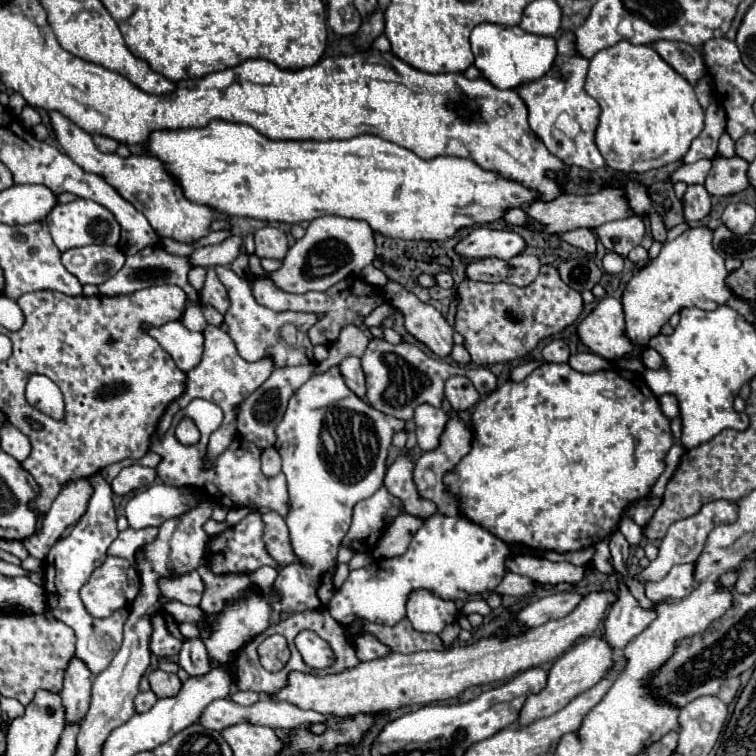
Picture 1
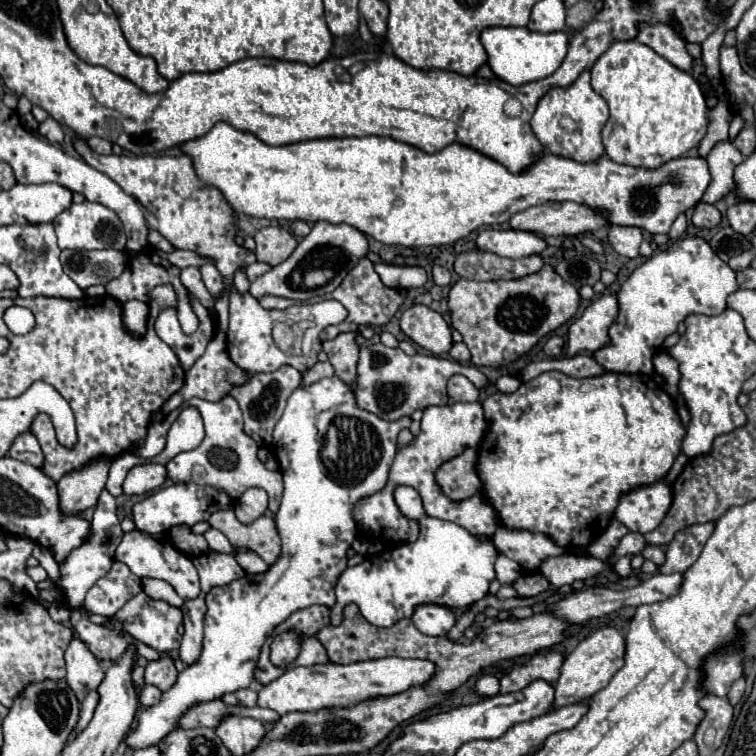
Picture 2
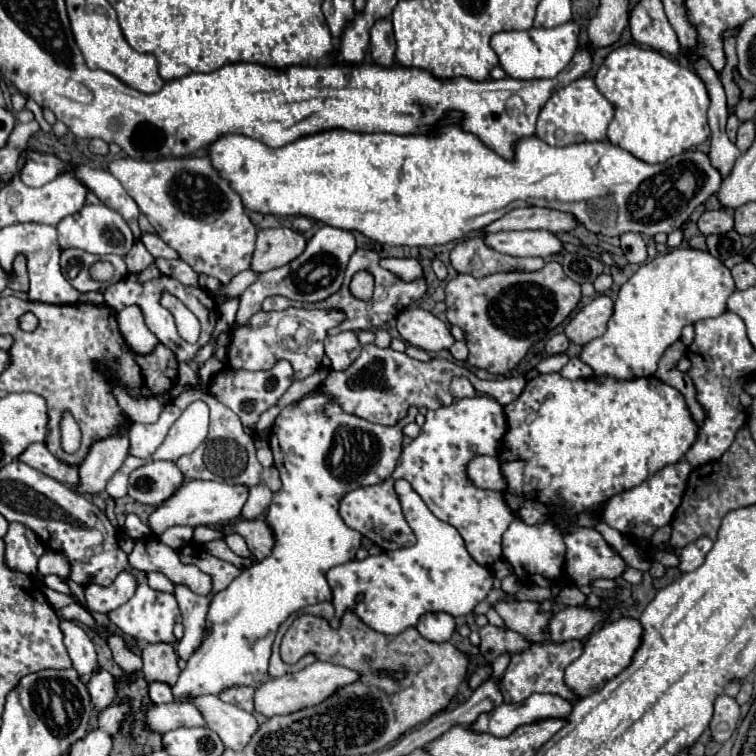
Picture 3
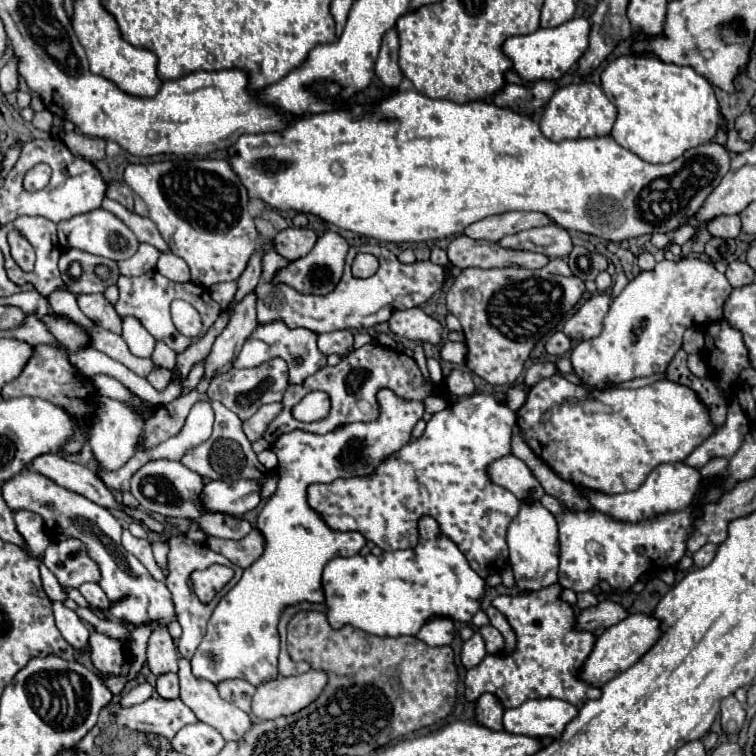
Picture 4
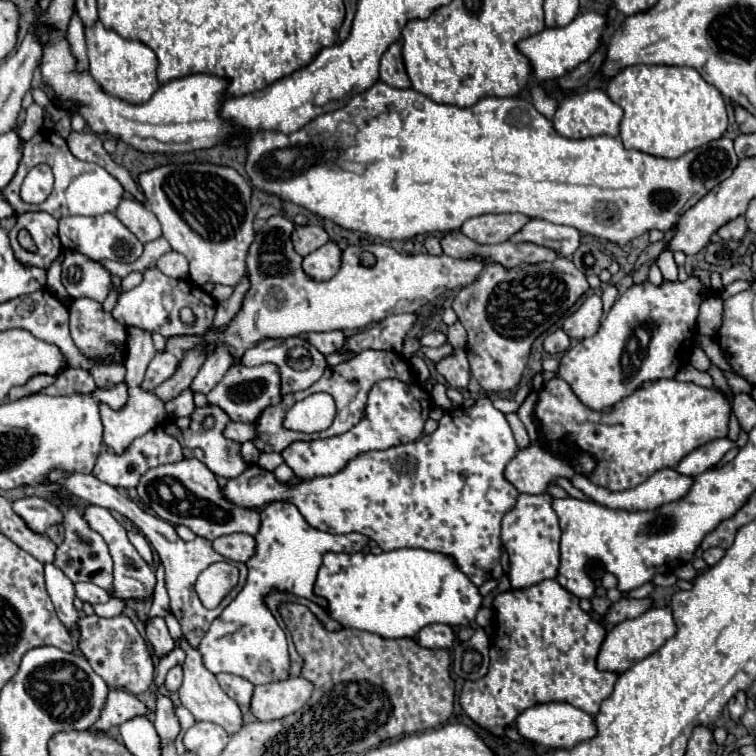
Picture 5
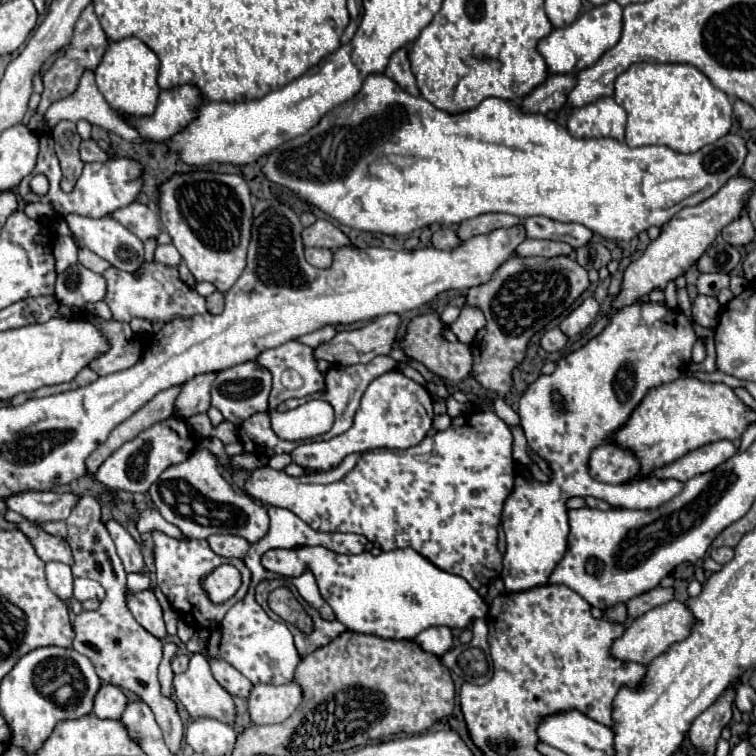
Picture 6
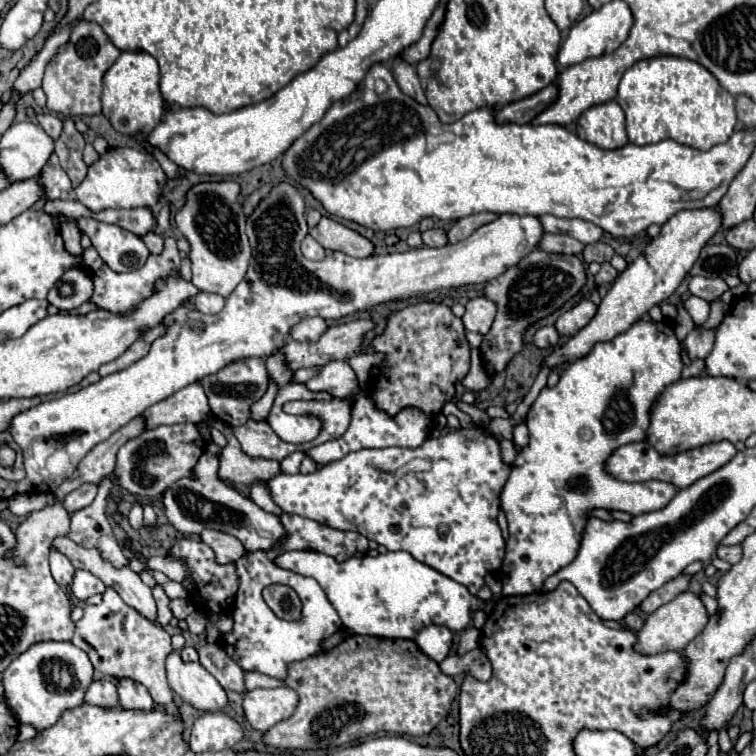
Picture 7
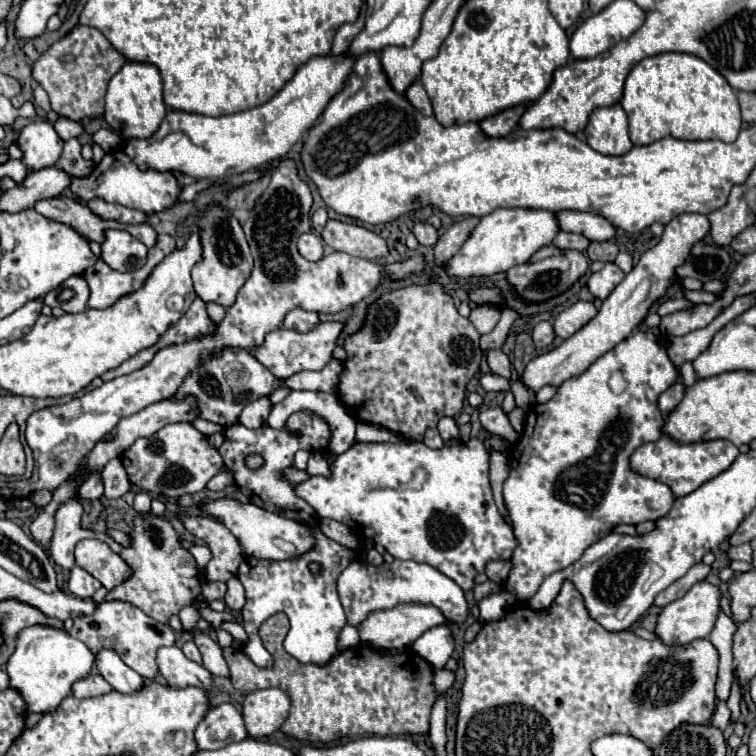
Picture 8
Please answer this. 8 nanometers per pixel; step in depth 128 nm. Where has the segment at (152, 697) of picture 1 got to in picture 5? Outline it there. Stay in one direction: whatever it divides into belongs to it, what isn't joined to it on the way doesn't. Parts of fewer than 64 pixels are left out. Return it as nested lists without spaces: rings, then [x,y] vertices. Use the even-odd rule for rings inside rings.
[[[178,664],[178,666],[174,666],[174,668],[168,672],[164,686],[166,686],[170,692],[176,692],[176,690],[180,688],[180,680],[182,680],[182,666]]]

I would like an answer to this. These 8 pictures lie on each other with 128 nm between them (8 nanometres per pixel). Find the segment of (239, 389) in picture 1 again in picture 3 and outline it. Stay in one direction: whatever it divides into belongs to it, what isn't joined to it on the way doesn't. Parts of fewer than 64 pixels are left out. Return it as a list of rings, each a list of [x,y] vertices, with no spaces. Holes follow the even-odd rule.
[[[214,356],[198,370],[198,374],[200,374],[200,378],[202,378],[202,384],[198,386],[198,388],[208,388],[208,384],[210,384],[210,380],[212,380],[212,376],[216,374],[216,372],[220,372],[224,368],[224,364],[222,362],[218,362]]]

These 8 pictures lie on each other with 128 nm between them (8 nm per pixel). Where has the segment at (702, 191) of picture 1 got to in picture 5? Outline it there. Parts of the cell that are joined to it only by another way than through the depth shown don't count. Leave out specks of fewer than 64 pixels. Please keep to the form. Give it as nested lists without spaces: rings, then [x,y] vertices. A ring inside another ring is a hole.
[[[738,216],[738,218],[734,218],[734,220],[730,220],[728,224],[724,224],[720,230],[718,230],[718,236],[722,238],[722,240],[742,240],[744,236],[746,236],[746,232],[748,232],[748,226],[746,226],[746,220],[744,220],[744,216]]]

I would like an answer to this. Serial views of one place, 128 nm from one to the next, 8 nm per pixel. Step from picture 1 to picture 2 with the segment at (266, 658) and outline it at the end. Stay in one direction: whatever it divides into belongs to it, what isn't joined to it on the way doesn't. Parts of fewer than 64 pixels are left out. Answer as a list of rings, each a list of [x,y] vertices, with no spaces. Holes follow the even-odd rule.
[[[286,630],[286,632],[278,634],[272,642],[270,660],[280,668],[290,666],[296,660],[296,656],[300,654],[300,642],[302,642],[302,634],[296,630]]]

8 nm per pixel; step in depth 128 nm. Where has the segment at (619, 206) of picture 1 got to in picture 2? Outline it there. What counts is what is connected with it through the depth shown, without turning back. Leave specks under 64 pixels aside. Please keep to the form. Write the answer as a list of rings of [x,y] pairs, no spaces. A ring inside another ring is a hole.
[[[548,202],[516,212],[508,224],[538,236],[578,236],[602,228],[606,220],[584,204]]]

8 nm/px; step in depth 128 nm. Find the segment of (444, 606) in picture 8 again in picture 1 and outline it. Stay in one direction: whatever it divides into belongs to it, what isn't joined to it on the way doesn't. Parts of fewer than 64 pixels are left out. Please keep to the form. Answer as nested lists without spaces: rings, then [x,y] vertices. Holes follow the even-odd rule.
[[[436,514],[430,516],[420,530],[414,534],[406,554],[398,556],[398,558],[386,558],[386,570],[374,560],[368,566],[360,568],[360,570],[350,570],[350,576],[346,578],[346,582],[336,590],[334,598],[328,602],[328,612],[330,616],[344,624],[350,624],[356,616],[364,618],[368,622],[374,624],[384,624],[384,626],[394,626],[396,622],[400,622],[406,614],[406,602],[410,598],[410,594],[414,590],[428,590],[434,596],[442,598],[442,600],[468,600],[474,594],[482,594],[482,592],[490,592],[492,588],[496,588],[500,584],[500,580],[504,578],[504,560],[512,556],[510,546],[506,542],[502,542],[500,538],[496,538],[492,532],[488,532],[486,528],[482,528],[480,524],[474,524],[472,520],[464,518],[464,516],[444,516],[444,514]]]

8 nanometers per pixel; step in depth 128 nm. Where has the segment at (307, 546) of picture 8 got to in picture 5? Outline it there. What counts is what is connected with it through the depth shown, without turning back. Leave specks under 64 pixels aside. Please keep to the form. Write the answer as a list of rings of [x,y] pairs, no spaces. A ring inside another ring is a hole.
[[[184,458],[174,464],[152,468],[152,472],[146,472],[140,478],[140,484],[136,490],[140,500],[146,506],[150,506],[162,520],[170,524],[184,524],[196,536],[202,536],[208,540],[234,534],[234,532],[256,536],[256,532],[260,530],[260,512],[256,508],[244,508],[230,502],[224,496],[216,480],[216,474],[204,462],[196,458],[190,458],[190,460]]]

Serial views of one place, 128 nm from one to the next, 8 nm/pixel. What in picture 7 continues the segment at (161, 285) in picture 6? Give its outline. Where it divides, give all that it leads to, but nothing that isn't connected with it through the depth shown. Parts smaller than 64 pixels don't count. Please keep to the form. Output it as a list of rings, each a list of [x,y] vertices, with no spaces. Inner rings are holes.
[[[166,236],[164,238],[164,250],[160,254],[150,254],[148,262],[140,270],[136,270],[136,272],[120,274],[120,272],[110,270],[106,264],[102,268],[98,268],[96,272],[92,272],[94,294],[92,294],[90,302],[94,302],[98,308],[108,310],[108,312],[128,312],[128,310],[136,308],[144,298],[148,298],[154,292],[154,282],[158,278],[164,278],[164,276],[168,276],[174,270],[180,270],[178,246],[176,246],[176,238]]]

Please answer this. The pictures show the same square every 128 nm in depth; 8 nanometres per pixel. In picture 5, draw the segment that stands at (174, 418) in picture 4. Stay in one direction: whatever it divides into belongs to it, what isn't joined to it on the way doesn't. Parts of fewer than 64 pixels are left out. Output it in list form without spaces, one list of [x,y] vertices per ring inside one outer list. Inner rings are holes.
[[[206,406],[206,408],[196,408],[194,410],[194,414],[192,416],[188,416],[188,418],[176,418],[176,420],[166,420],[164,424],[162,424],[162,428],[168,432],[168,434],[172,434],[172,436],[176,436],[178,438],[178,442],[182,444],[182,450],[184,450],[184,458],[200,458],[216,476],[222,476],[222,478],[236,478],[236,476],[240,476],[246,468],[248,468],[248,464],[242,460],[242,456],[240,456],[240,444],[236,444],[236,442],[232,442],[232,440],[228,440],[228,438],[224,438],[222,436],[222,430],[224,430],[224,426],[230,422],[230,418],[224,414],[224,410],[220,410],[220,408],[216,408],[216,406]],[[208,416],[212,416],[214,418],[214,426],[210,428],[210,430],[206,430],[204,426],[202,426],[202,422],[208,418]]]

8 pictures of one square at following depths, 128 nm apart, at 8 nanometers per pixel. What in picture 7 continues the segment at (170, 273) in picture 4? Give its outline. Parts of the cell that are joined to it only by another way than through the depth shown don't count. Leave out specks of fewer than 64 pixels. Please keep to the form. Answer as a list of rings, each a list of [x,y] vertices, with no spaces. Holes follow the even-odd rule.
[[[148,232],[148,234],[144,234],[144,236],[142,236],[142,240],[144,240],[144,244],[148,246],[148,250],[150,250],[152,254],[160,252],[160,248],[164,246],[164,238],[162,238],[162,236],[158,236],[156,232]]]

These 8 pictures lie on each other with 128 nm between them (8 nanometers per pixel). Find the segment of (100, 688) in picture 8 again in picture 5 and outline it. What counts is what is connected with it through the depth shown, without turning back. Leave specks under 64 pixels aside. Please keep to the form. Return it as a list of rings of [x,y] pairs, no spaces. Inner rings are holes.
[[[110,688],[102,714],[96,720],[94,728],[110,730],[114,726],[120,726],[124,720],[130,720],[132,716],[142,716],[142,714],[146,716],[148,708],[136,696],[132,696],[130,692],[124,692],[124,690]]]

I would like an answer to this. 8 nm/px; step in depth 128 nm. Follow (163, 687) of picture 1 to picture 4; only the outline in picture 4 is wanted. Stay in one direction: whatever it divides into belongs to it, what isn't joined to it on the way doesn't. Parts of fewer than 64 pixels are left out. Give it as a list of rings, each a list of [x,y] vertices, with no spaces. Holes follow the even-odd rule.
[[[158,624],[148,640],[148,666],[156,676],[178,672],[178,652],[164,624]]]

